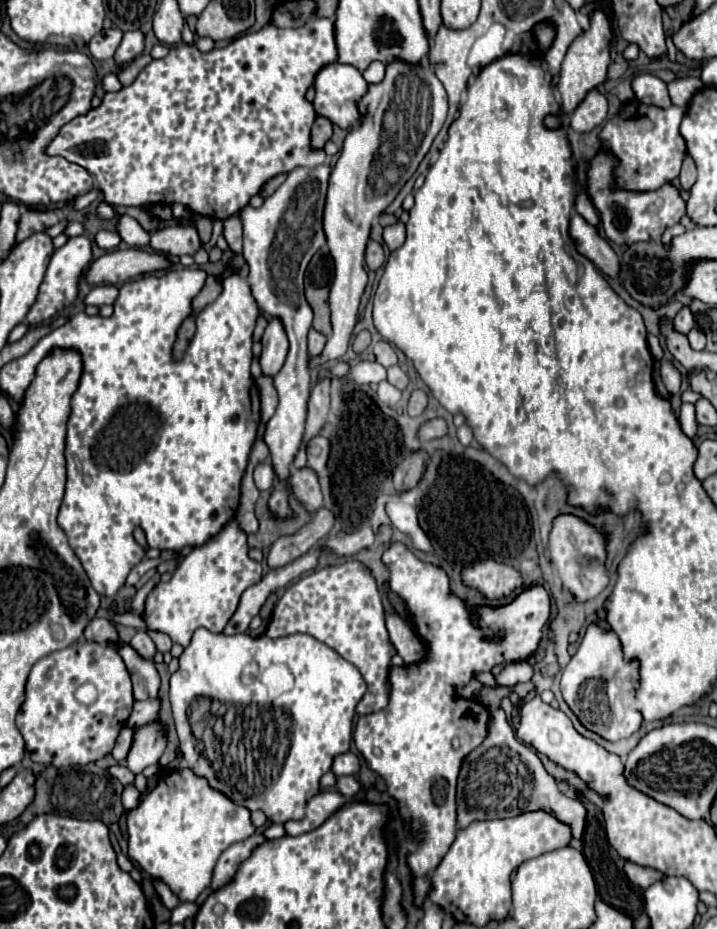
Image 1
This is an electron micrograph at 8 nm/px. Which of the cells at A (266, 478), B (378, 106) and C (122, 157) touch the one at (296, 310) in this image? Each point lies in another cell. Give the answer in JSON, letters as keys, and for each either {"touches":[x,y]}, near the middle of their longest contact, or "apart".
{"A":{"touches":[272,468]},"B":{"touches":[324,207]},"C":{"touches":[307,166]}}

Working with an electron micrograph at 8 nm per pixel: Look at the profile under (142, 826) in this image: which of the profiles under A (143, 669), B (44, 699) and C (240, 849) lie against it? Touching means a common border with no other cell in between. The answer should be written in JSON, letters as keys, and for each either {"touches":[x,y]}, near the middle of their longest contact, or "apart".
{"A":"apart","B":"apart","C":{"touches":[224,851]}}

